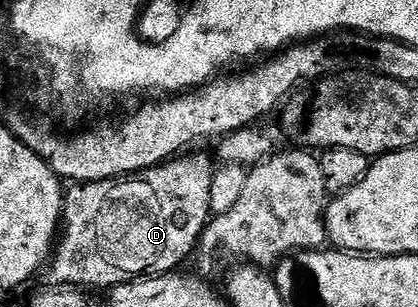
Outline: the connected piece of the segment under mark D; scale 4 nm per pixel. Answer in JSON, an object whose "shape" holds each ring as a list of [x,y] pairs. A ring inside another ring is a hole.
{"shape":[[[182,153],[157,167],[136,171],[120,182],[104,179],[98,183],[70,186],[65,191],[65,210],[61,213],[59,238],[51,262],[43,271],[44,282],[54,287],[84,284],[85,271],[92,269],[97,251],[115,270],[123,271],[129,277],[176,272],[180,268],[177,266],[192,251],[198,250],[201,234],[205,232],[211,218],[211,181],[215,163],[205,155],[189,154],[193,153]],[[89,227],[97,227],[101,235],[89,235]]]}

